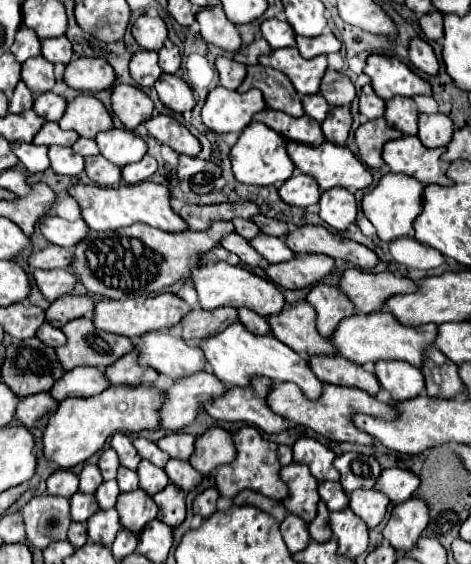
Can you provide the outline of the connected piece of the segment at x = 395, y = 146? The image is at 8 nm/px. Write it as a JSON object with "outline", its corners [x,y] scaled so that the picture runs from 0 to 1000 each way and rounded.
{"outline":[[[854,241],[815,255],[811,284],[824,291],[828,305],[866,309],[904,330],[960,330],[934,284],[938,270],[943,262],[904,262],[883,241]]]}

